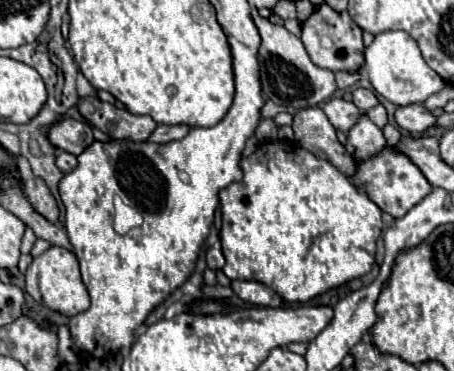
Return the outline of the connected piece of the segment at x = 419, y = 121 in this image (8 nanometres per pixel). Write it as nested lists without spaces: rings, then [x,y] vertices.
[[[410,104],[410,106],[398,106],[394,112],[394,120],[400,128],[408,132],[424,132],[426,128],[434,126],[436,118],[422,104]]]

